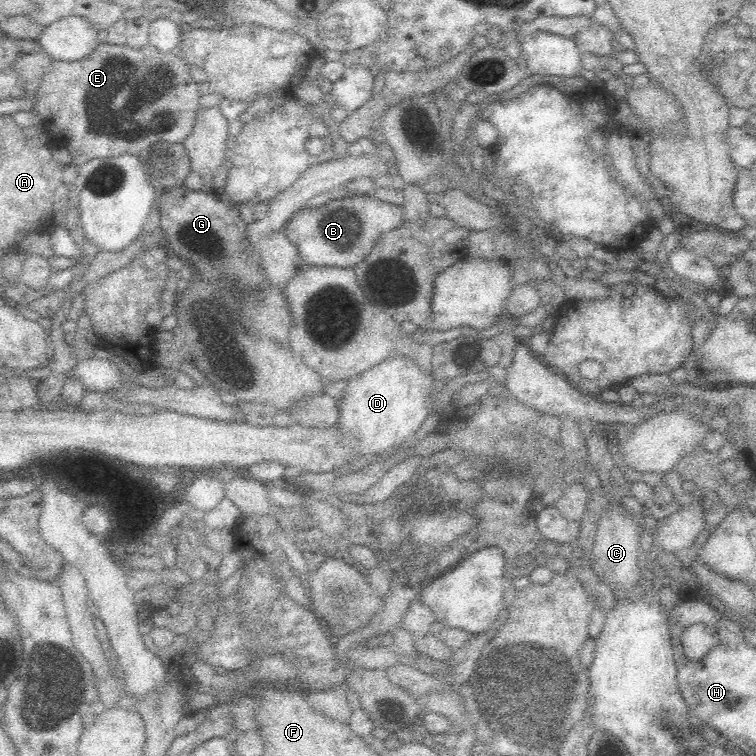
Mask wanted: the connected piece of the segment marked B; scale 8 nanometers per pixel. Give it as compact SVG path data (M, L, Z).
M356 194L298 212L285 224L283 232L297 248L306 266L356 266L370 254L376 241L404 221L404 207L378 200L368 194Z

